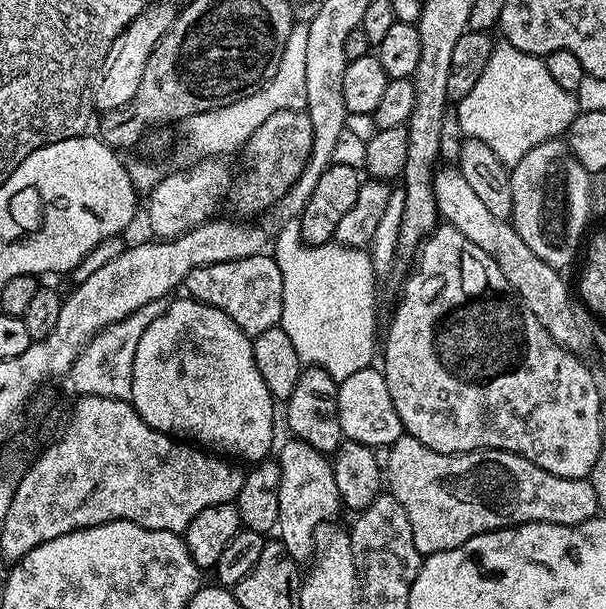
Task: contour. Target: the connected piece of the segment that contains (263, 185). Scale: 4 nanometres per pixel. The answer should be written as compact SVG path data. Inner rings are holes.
M281 110L268 116L246 141L246 171L237 175L232 186L234 206L242 216L262 214L277 206L278 201L296 184L312 152L312 120L305 110ZM242 213L242 214L241 214Z

